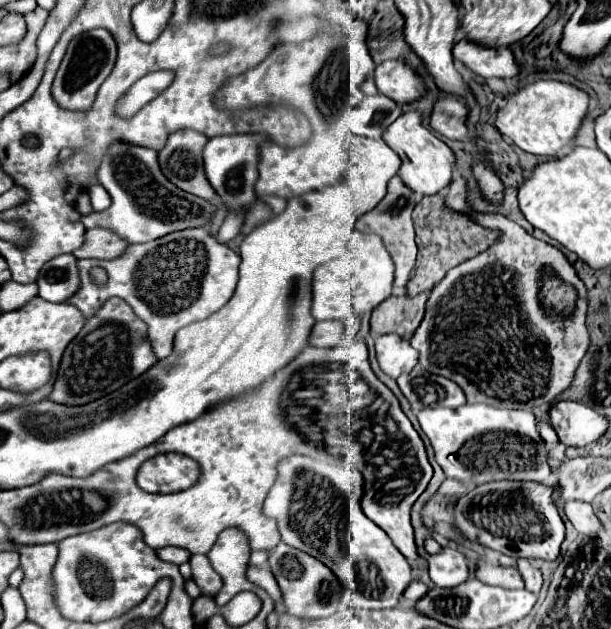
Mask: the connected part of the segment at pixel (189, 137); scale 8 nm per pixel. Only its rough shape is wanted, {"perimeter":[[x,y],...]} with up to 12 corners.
{"perimeter":[[170,134],[158,152],[164,176],[180,190],[216,200],[202,166],[208,138]]}

